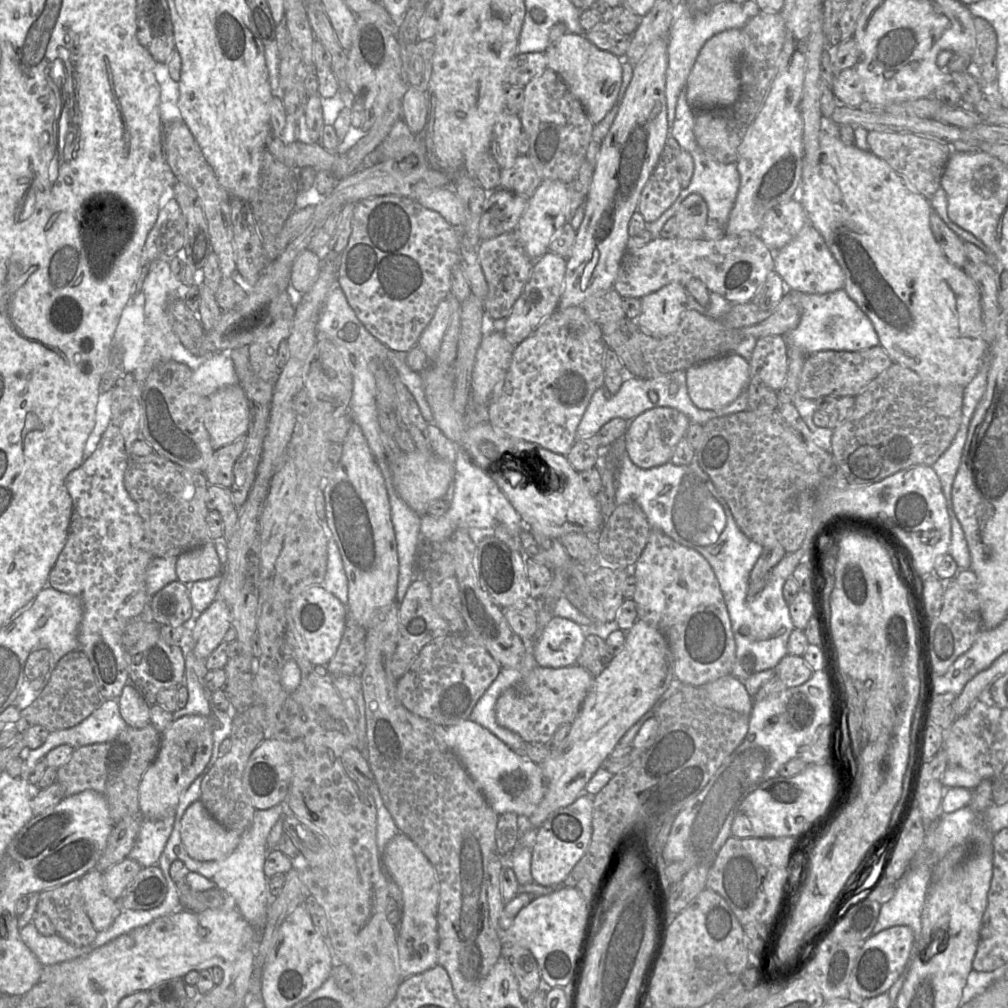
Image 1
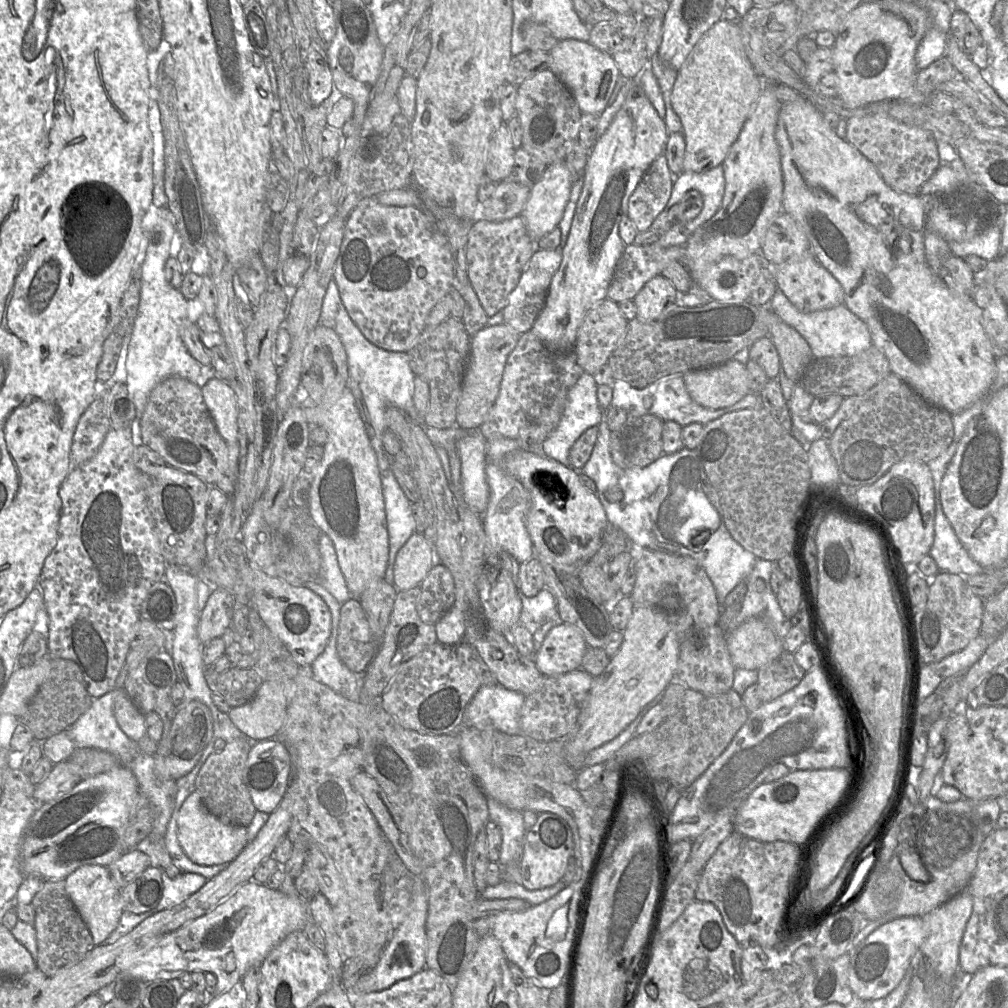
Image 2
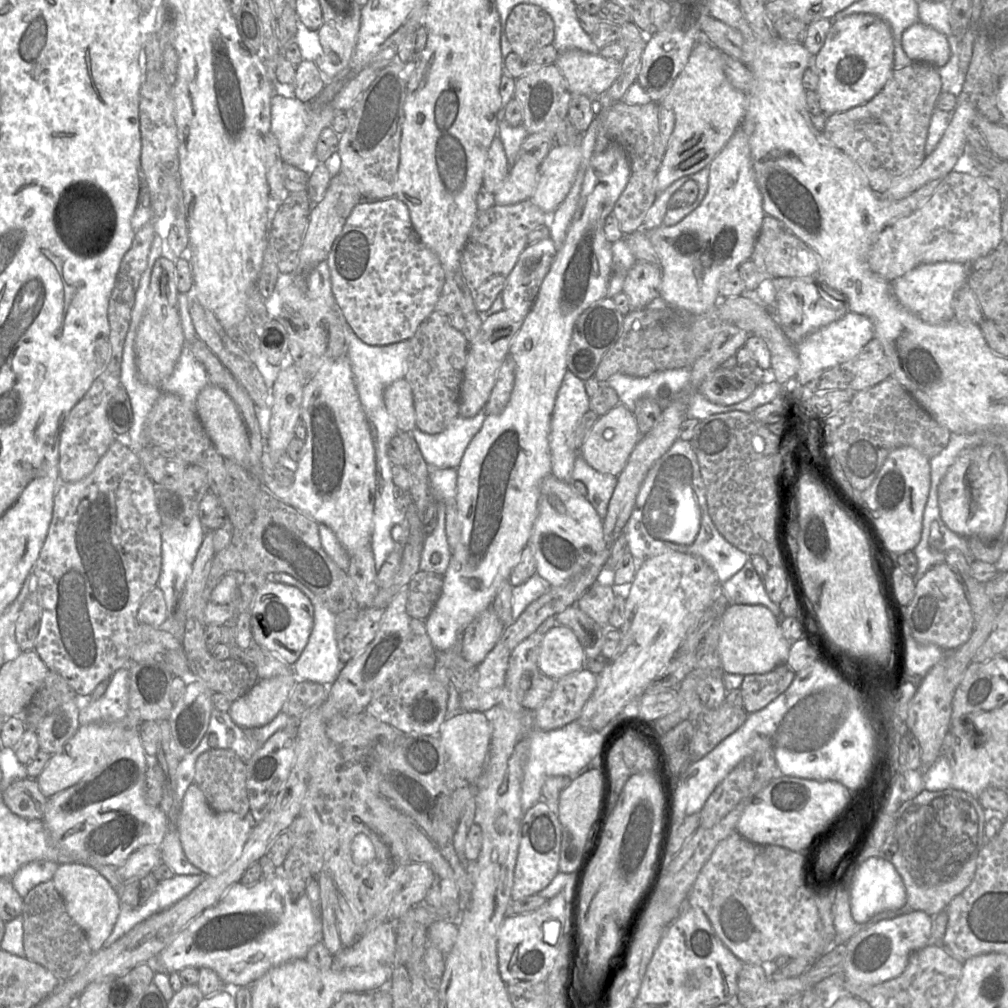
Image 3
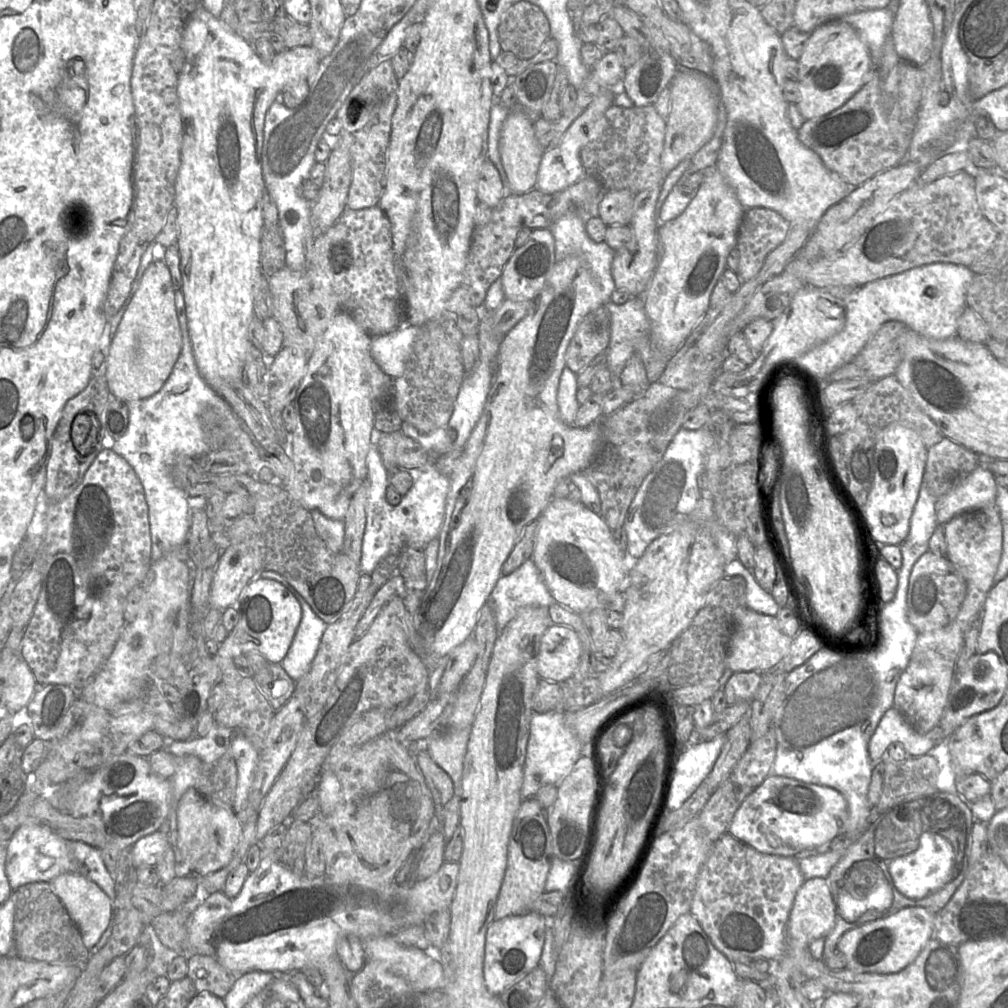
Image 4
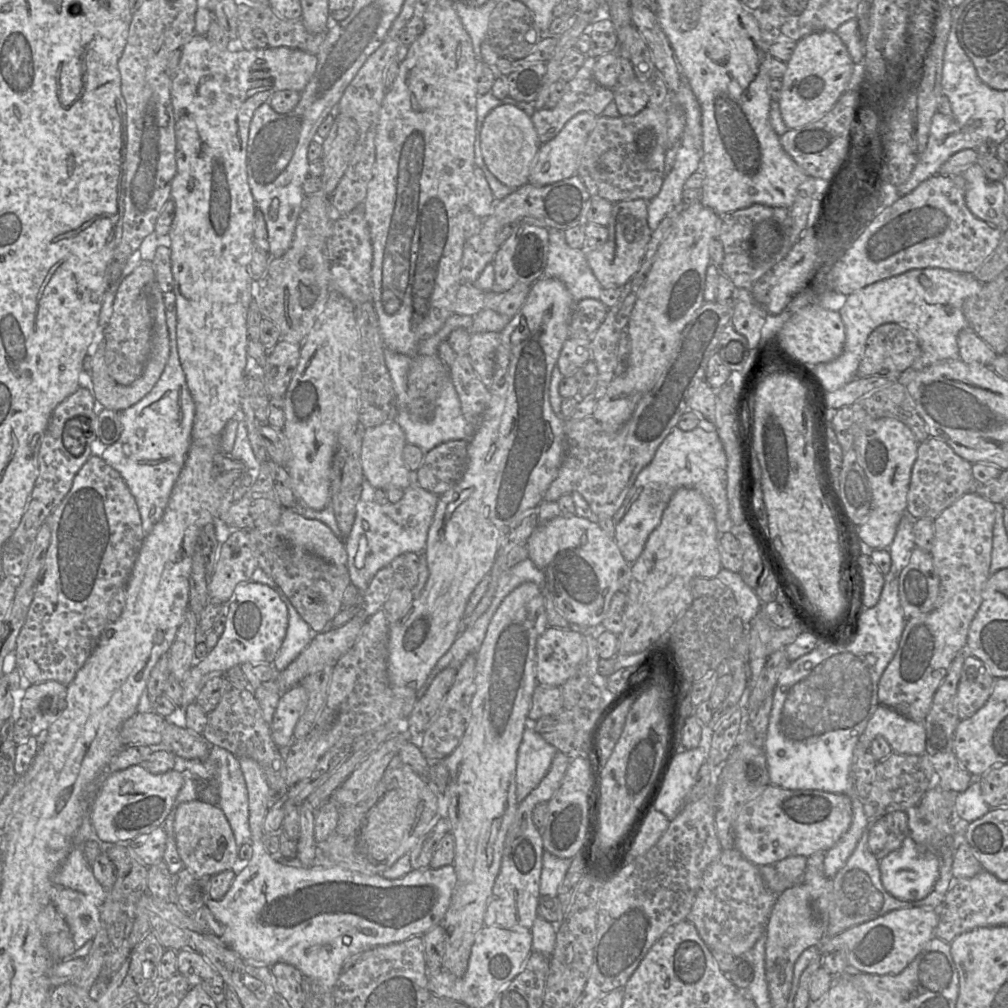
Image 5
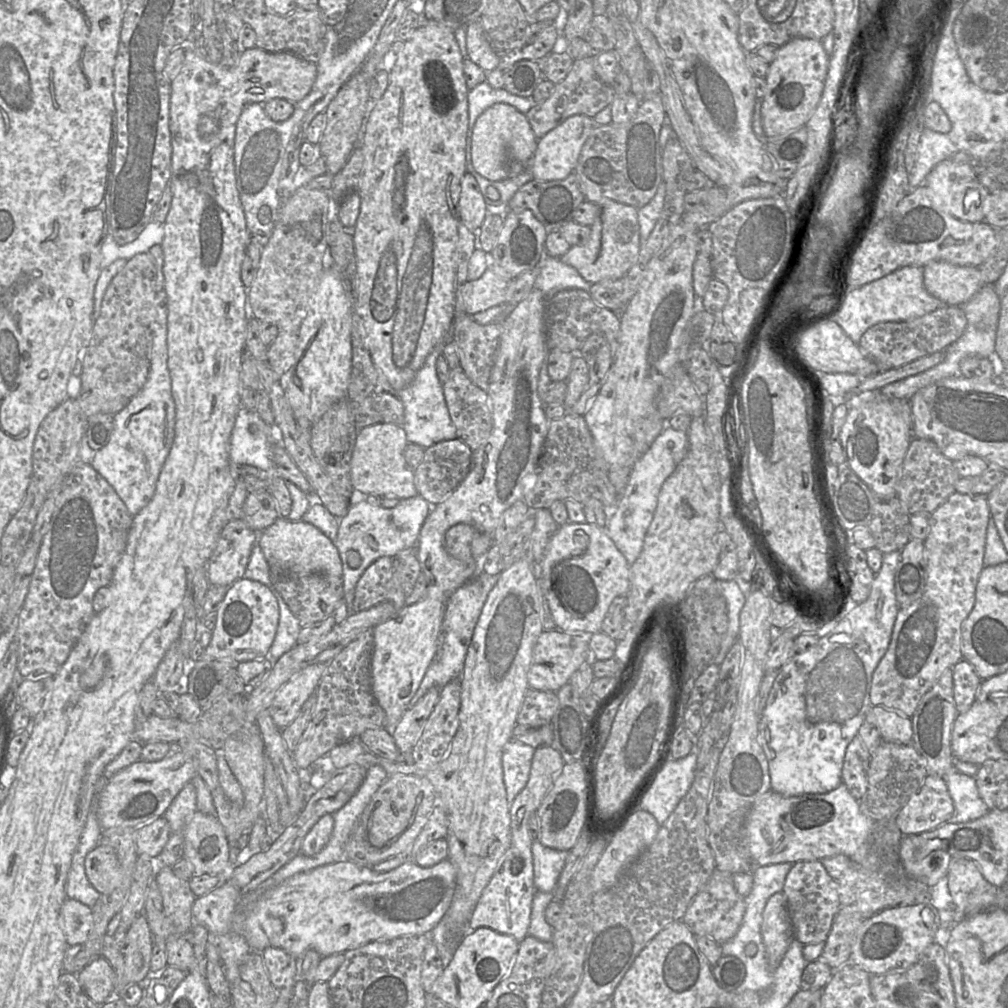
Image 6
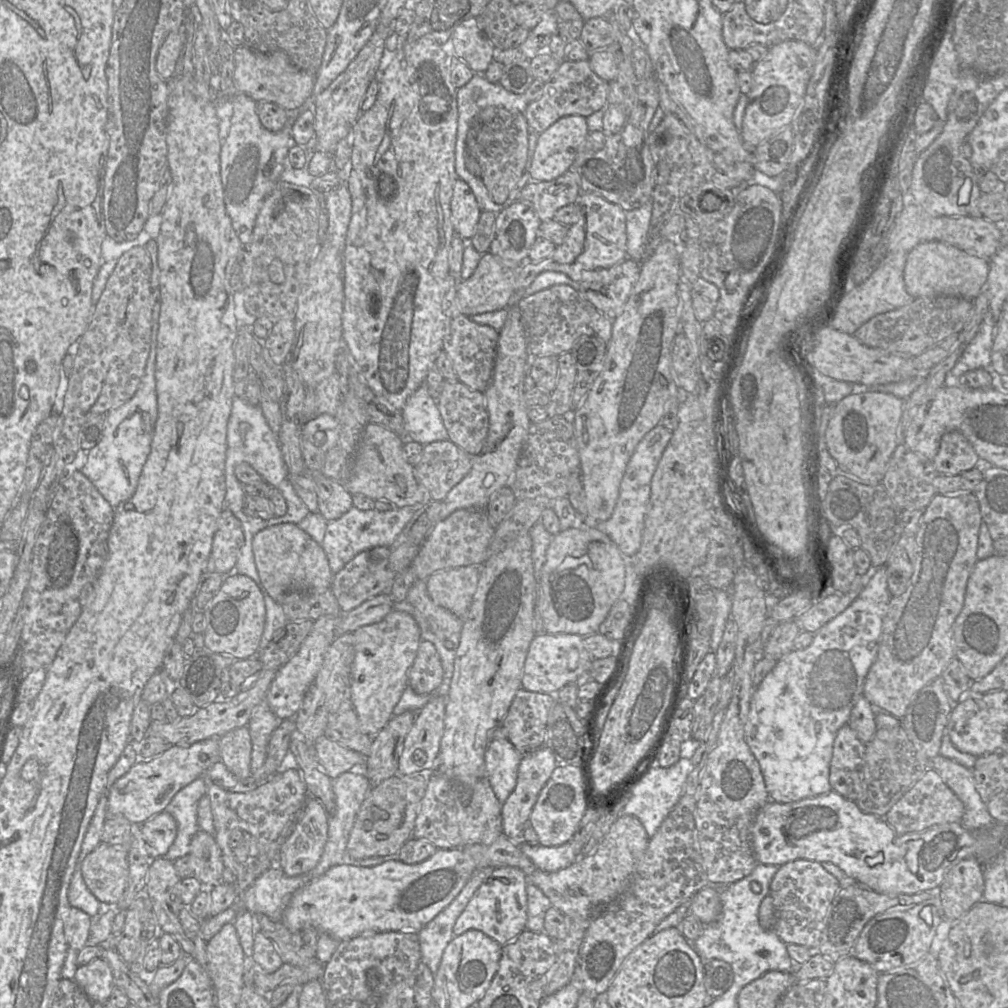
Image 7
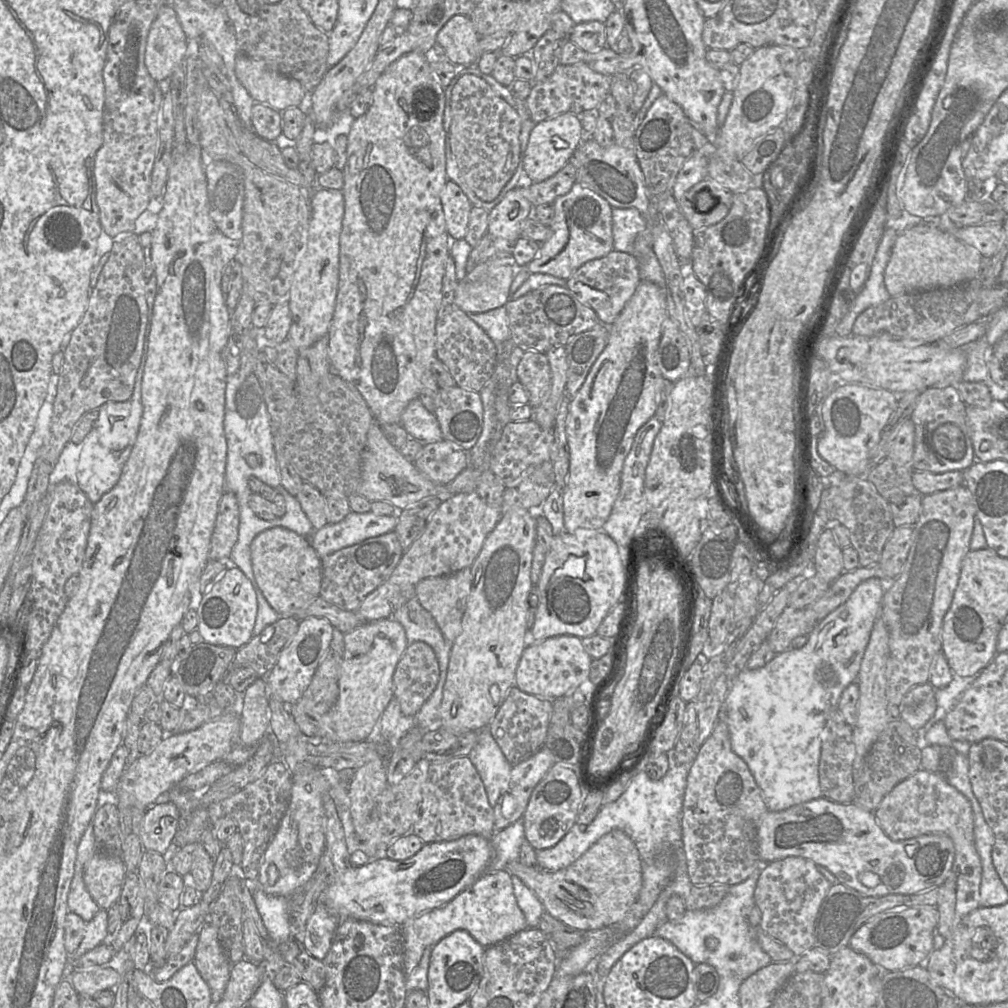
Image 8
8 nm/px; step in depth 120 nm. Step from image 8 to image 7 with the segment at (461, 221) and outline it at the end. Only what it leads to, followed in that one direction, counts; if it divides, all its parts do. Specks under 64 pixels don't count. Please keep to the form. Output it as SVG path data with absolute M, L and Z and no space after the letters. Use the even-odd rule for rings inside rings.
M457 179L451 198L451 220L457 236L470 240L474 235L481 209L469 185Z

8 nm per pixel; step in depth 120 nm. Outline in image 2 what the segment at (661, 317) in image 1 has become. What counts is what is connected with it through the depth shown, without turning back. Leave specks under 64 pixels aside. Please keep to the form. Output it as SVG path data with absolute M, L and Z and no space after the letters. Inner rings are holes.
M657 275L649 280L633 299L642 321L657 319L663 310L680 301L680 294L669 279Z

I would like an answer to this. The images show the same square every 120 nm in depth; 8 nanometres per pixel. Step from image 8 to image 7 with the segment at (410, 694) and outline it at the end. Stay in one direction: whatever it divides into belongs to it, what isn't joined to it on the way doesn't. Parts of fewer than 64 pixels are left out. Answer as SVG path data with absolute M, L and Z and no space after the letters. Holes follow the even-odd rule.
M422 640L408 670L408 686L417 694L434 693L442 682L443 670L433 643Z

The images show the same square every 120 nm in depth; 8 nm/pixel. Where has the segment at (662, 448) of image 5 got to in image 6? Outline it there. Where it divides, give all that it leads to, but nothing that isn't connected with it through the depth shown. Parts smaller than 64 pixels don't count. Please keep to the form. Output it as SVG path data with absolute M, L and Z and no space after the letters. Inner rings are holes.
M666 426L650 447L637 459L631 470L623 495L616 508L611 511L609 520L603 528L629 565L637 560L642 551L646 533L657 508L661 487L682 461L687 448L687 433Z

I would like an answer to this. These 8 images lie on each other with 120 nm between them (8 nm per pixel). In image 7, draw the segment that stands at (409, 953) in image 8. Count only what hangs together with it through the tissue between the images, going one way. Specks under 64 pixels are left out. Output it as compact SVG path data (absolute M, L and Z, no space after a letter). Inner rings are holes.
M512 866L497 867L473 894L453 927L454 936L468 930L478 930L495 940L501 946L515 940L524 930L527 922L527 878L524 872Z

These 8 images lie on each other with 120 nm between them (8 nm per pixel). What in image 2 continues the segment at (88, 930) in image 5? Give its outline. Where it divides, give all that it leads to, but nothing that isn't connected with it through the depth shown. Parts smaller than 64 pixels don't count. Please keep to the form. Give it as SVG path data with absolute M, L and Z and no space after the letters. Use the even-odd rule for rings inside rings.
M101 865L82 866L69 874L64 882L66 892L87 925L94 944L102 944L116 929L123 913L120 888L112 880L108 869Z

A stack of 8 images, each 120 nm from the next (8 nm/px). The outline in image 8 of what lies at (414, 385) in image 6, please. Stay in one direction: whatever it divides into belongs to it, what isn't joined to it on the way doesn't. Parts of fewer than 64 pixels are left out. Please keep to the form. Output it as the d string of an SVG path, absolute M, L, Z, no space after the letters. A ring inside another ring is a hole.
M419 397L406 406L401 415L401 424L410 438L419 441L423 446L443 440L436 416L425 408Z

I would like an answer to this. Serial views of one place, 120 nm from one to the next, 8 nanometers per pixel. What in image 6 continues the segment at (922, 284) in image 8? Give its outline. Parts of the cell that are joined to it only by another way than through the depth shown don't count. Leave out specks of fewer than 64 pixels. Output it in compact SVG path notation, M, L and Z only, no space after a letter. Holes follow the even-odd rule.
M934 260L923 266L926 291L946 305L962 305L984 285L979 267L958 266Z

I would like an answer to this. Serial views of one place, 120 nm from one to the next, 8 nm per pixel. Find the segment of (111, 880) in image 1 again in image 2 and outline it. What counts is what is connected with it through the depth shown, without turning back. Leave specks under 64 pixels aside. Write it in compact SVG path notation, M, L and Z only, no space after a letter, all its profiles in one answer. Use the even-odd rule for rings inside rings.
M130 849L111 863L107 869L115 884L122 888L149 866L151 861L147 854Z

